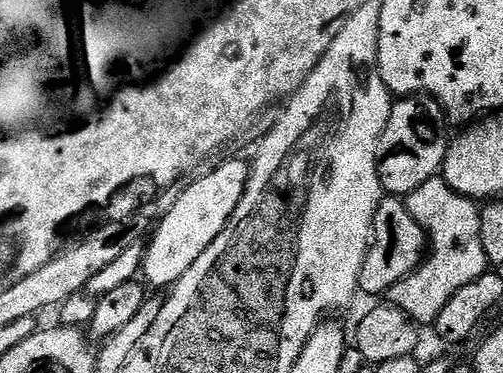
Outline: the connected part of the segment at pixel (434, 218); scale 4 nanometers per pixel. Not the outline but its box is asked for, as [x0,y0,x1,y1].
[388,177,487,325]

